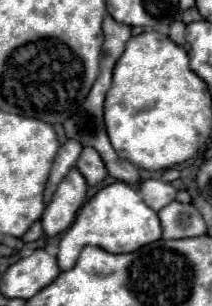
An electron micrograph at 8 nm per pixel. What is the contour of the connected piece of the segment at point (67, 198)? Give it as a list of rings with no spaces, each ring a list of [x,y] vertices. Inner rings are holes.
[[[71,168],[69,174],[57,186],[49,206],[43,212],[41,224],[45,234],[57,236],[59,232],[67,230],[73,224],[77,210],[83,206],[85,196],[87,196],[87,182],[77,168]]]

